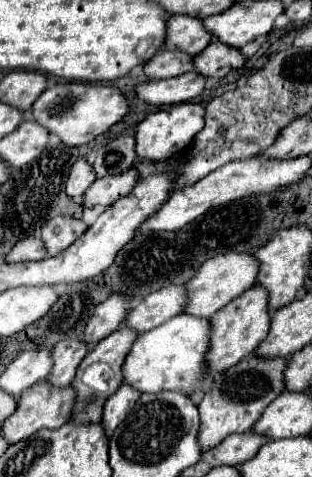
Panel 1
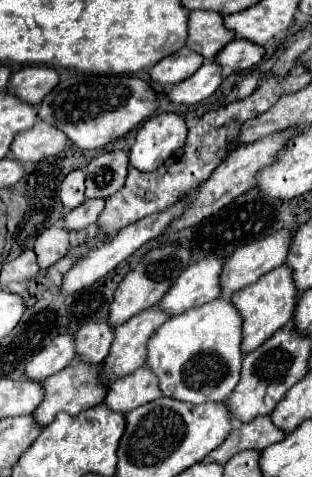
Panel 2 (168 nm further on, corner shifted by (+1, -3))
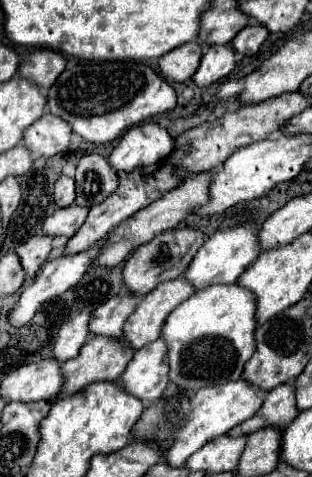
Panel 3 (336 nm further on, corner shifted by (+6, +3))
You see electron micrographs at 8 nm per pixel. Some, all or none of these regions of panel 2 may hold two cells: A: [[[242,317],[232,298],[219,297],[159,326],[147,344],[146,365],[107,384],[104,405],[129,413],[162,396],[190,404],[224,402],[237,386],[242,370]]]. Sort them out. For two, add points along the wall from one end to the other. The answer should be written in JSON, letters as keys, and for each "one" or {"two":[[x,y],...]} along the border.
{"A":{"two":[[145,365],[157,377],[157,383],[163,395]]}}

